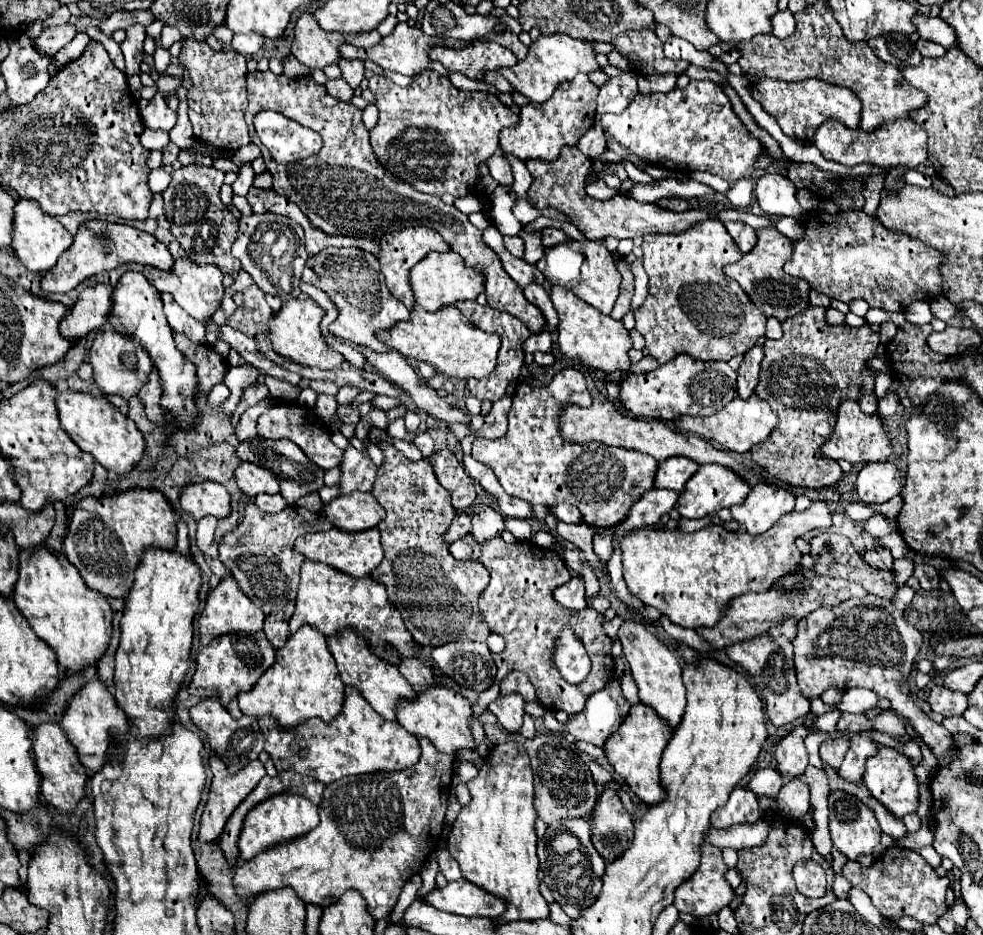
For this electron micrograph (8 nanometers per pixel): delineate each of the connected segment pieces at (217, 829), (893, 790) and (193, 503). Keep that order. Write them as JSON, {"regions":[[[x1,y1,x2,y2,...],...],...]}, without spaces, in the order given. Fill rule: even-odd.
{"regions":[[[218,755,210,757,210,769,212,769,212,785,210,785,210,793,208,793,208,803,204,807,202,813,202,827,200,827,200,841,216,841,222,835,222,829,228,821,228,817,234,813,234,809,248,797,248,793,258,785,258,781,266,775,266,769,262,765,260,759,250,761,248,765,244,765,240,771,236,771,234,775,230,773,230,769,224,765,224,761]],[[878,745,878,751,868,757,866,771,864,771,864,785,870,789,870,793,898,819,902,819,906,813,914,813,918,807,918,777,914,773,914,765,910,763,910,757,900,753,894,747]],[[212,481,188,483,180,493,180,505,194,519,202,519,206,515,226,517,230,515,230,495,222,485,214,485]]]}

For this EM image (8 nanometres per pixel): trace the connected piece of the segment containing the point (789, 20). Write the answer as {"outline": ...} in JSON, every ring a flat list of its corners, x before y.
{"outline":[[778,11,770,21,772,21,772,33,778,39,786,39,790,33,794,33,794,17,790,11]]}

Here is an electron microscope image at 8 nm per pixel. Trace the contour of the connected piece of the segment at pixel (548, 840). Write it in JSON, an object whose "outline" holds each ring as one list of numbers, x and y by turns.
{"outline":[[558,819,548,825,544,837,538,839,538,857,540,871,544,873,544,881,550,887,556,903,574,903,580,905,580,909,586,909,586,905,594,903,594,897,602,887,606,861,592,845,590,825,586,819]]}

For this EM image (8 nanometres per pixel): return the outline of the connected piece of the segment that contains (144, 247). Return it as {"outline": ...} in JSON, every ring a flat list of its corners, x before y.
{"outline":[[90,219,80,225,78,233,74,235,74,243,70,245,70,249,66,249,66,253,62,253,62,257,58,259,54,269,44,273,42,289,48,293,66,293,66,291,74,289,78,283,82,283,84,279,88,279,96,273,102,273,102,271,110,271,124,263,142,263,142,265,154,265,158,269,170,269,174,259,172,259,170,251,166,249,166,245,160,243,150,233,144,233,130,225,118,225,118,223,106,223,102,219]]}

